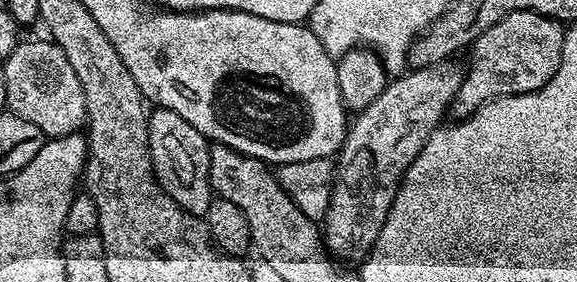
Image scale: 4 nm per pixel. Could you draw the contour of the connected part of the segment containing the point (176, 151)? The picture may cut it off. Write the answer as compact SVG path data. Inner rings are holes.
M153 108L148 114L148 146L152 156L152 169L156 173L156 181L188 213L193 213L198 218L203 218L208 212L213 199L212 184L210 183L210 155L208 154L210 142L203 137L182 115L174 115L169 109Z

